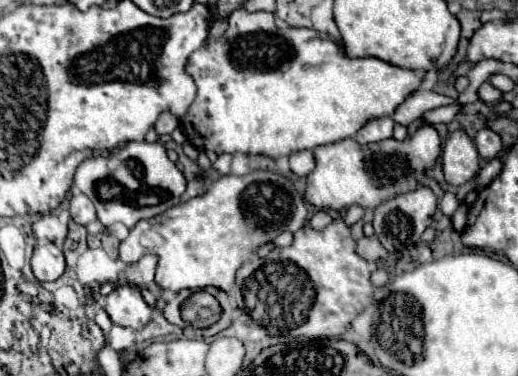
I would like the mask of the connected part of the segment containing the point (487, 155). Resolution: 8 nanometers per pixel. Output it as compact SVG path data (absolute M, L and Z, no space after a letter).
M482 129L482 131L478 131L474 141L476 141L476 149L478 149L478 153L480 153L486 161L494 159L494 157L500 153L500 149L502 149L500 135L494 133L492 129Z

